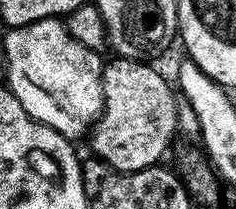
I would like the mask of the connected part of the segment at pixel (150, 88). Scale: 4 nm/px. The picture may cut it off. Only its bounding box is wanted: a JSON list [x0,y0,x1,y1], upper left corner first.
[89,56,178,172]

